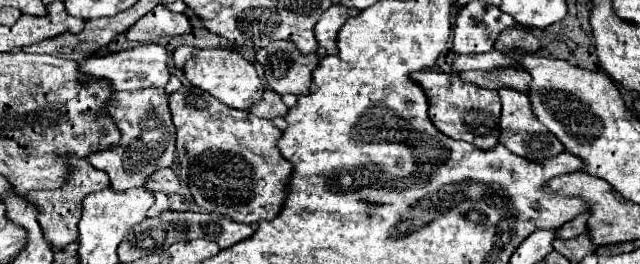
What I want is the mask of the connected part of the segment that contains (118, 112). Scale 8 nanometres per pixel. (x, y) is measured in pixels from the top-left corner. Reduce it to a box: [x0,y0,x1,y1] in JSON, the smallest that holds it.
[89,90,175,192]

